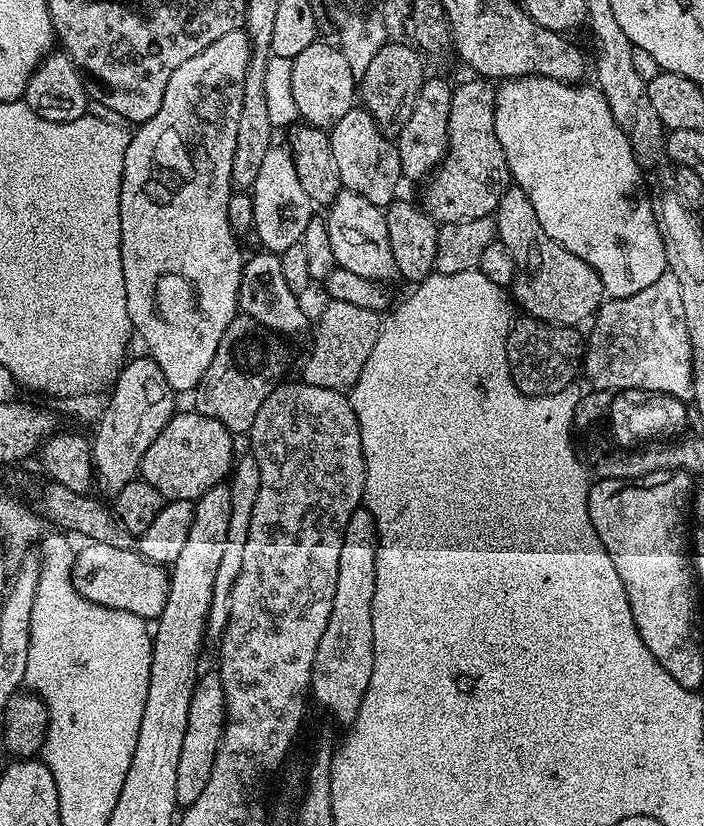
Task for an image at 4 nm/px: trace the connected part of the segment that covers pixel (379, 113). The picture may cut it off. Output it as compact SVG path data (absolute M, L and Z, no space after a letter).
M387 42L370 58L370 66L366 66L366 74L358 78L358 100L365 110L374 118L378 130L389 138L399 136L402 126L412 113L414 102L418 98L418 90L424 85L426 73L421 53L411 43L393 44Z

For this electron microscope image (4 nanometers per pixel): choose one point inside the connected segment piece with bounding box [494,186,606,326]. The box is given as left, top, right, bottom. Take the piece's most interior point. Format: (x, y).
(554, 285)

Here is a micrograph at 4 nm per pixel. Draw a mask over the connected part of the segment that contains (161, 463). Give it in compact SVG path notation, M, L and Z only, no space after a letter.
M195 410L177 411L166 422L166 426L162 426L162 434L158 434L158 438L154 438L154 442L150 442L150 450L146 450L140 463L139 479L150 482L150 486L154 486L154 490L158 490L158 494L162 494L165 501L191 500L194 502L215 484L229 479L234 467L232 440L234 440L233 432L226 426L222 426L222 422L218 422L214 418L206 418Z

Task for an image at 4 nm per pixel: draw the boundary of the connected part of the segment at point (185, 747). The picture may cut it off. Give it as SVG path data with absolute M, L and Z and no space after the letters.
M212 670L199 677L190 698L190 718L186 718L186 734L182 737L182 754L178 758L178 778L174 794L176 803L187 806L202 794L206 782L210 782L210 770L214 770L214 758L218 754L220 739L224 733L224 691L219 671Z

